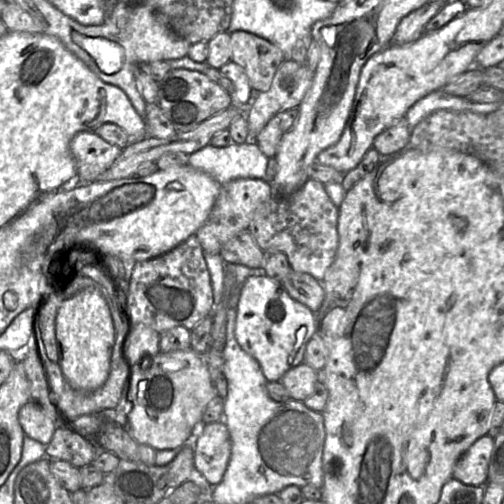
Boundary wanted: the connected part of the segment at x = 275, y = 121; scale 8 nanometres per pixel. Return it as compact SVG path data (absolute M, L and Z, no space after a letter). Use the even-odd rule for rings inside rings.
M299 108L279 112L257 135L255 143L268 158L275 157L282 137L295 125L299 116Z

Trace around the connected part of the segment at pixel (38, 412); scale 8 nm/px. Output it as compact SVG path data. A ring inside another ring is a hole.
M29 401L20 408L18 420L25 435L44 446L49 444L56 428L65 427L56 424L34 401Z

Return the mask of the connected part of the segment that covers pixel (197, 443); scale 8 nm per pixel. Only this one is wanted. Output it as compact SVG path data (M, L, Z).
M224 421L201 425L193 439L195 469L214 487L227 470L232 451L229 429Z

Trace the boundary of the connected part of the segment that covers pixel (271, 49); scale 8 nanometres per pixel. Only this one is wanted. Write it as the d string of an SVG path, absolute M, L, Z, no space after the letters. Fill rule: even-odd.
M246 31L231 35L232 61L243 68L255 93L267 91L285 61L282 50L270 41Z

